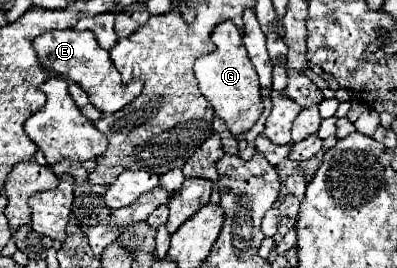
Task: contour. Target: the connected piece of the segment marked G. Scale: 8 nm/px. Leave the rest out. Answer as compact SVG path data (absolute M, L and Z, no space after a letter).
M227 20L221 22L211 40L215 42L215 50L209 54L203 54L195 62L195 78L199 82L201 94L211 102L215 108L215 114L227 124L233 136L241 136L243 132L251 130L253 124L259 120L263 114L263 98L261 98L261 88L259 88L259 78L255 72L253 62L247 56L247 50L243 46L239 28Z

